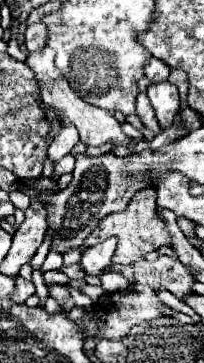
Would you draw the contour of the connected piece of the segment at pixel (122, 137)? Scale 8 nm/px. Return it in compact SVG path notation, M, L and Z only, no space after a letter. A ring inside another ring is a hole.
M45 47L41 51L35 51L35 53L29 53L25 63L35 71L37 81L43 85L43 93L41 93L43 103L49 105L55 113L61 115L61 125L63 127L69 127L69 125L77 127L83 145L87 145L87 147L103 147L103 145L111 143L113 147L127 147L127 149L131 149L131 141L133 139L123 133L121 123L113 117L113 113L107 111L107 109L101 109L101 107L91 107L89 103L85 103L69 87L69 83L65 83L65 79L61 79L61 73L57 71L57 67L53 63L53 51L49 51L49 47Z

